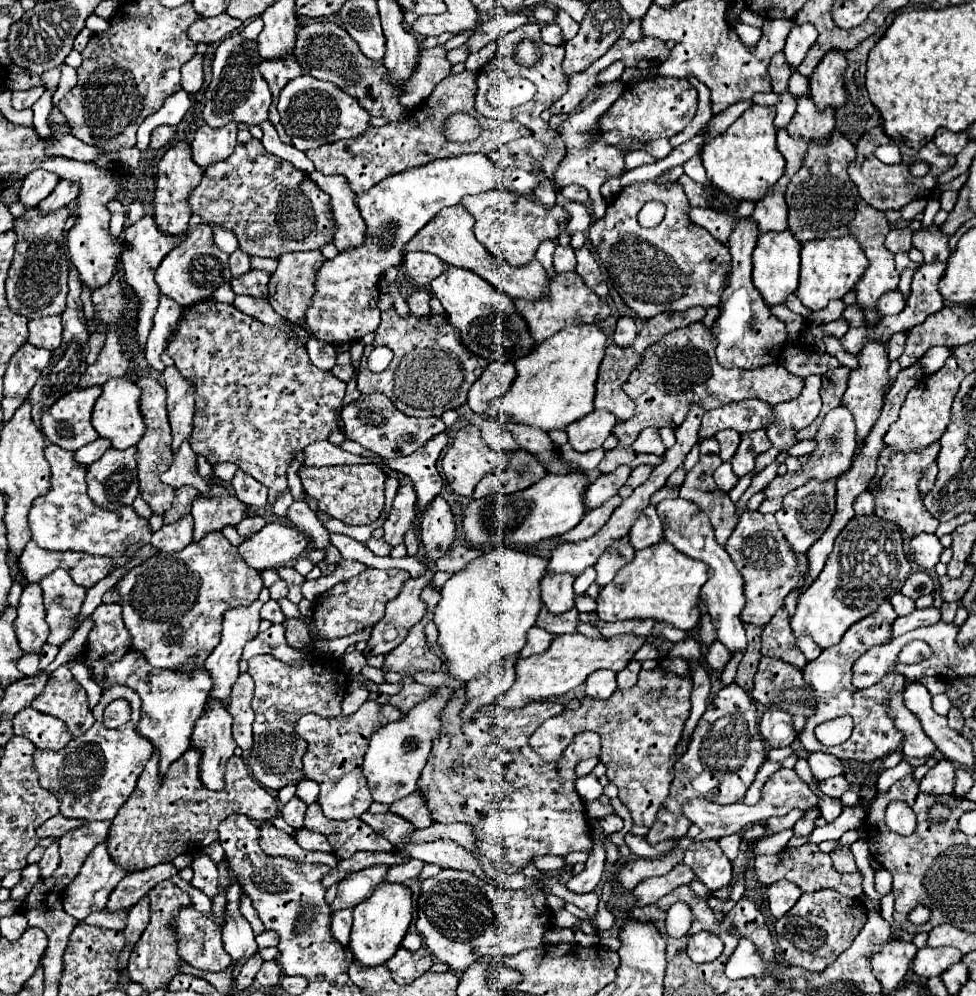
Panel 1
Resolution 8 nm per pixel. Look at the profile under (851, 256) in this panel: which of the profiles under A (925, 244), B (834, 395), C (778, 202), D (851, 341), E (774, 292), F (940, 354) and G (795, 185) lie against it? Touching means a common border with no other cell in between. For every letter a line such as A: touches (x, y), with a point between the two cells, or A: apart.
A: apart
B: apart
C: apart
D: apart
E: touches (799, 268)
F: apart
G: touches (858, 245)

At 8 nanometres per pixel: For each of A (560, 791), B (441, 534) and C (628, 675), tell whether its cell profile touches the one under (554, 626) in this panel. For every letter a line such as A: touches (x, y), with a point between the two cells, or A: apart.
A: apart
B: apart
C: apart

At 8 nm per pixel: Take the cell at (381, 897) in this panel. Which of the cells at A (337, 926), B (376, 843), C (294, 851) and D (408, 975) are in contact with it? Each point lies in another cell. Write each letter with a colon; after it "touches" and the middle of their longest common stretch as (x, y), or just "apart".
A: touches (351, 925)
B: apart
C: apart
D: touches (393, 955)

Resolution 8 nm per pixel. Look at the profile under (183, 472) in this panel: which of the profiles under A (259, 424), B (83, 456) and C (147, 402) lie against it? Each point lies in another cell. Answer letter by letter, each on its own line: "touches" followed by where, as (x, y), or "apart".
A: touches (192, 447)
B: apart
C: touches (164, 472)

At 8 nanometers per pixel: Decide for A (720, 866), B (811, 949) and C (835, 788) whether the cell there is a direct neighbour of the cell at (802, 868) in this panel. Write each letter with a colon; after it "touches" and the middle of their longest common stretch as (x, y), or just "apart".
A: apart
B: touches (834, 891)
C: apart

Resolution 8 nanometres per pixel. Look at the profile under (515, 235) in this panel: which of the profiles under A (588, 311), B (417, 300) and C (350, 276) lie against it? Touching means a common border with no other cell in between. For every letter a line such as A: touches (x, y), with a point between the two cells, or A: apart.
A: apart
B: apart
C: touches (480, 192)

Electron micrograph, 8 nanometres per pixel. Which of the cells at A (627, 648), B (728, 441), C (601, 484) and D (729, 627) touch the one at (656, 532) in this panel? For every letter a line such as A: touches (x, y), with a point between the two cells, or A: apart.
A: apart
B: apart
C: apart
D: touches (661, 522)

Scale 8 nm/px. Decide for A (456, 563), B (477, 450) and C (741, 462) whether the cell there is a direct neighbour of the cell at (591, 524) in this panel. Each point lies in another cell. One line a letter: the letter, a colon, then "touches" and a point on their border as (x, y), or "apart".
A: apart
B: apart
C: apart

